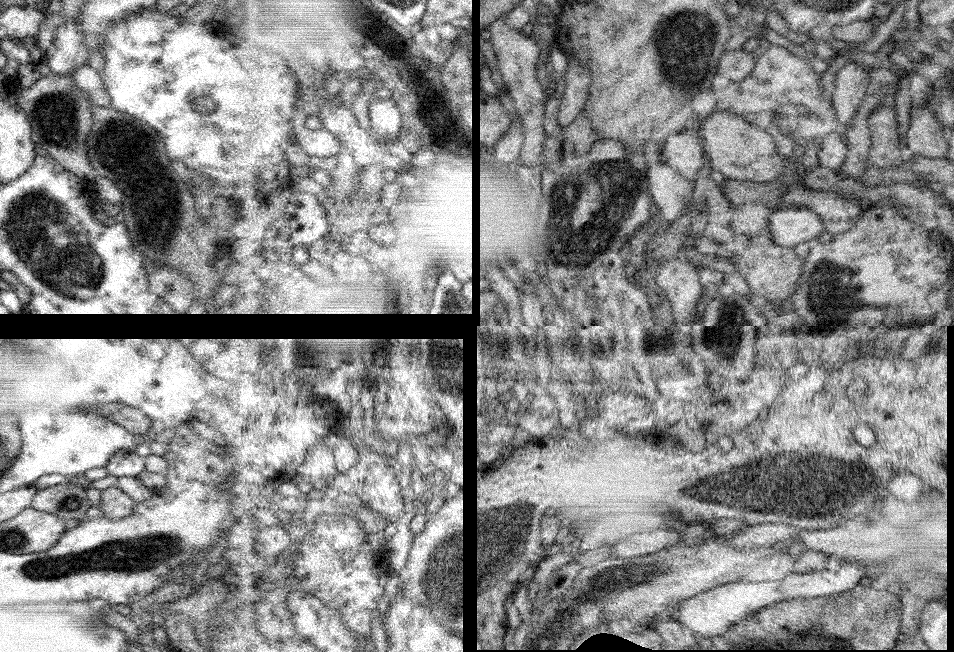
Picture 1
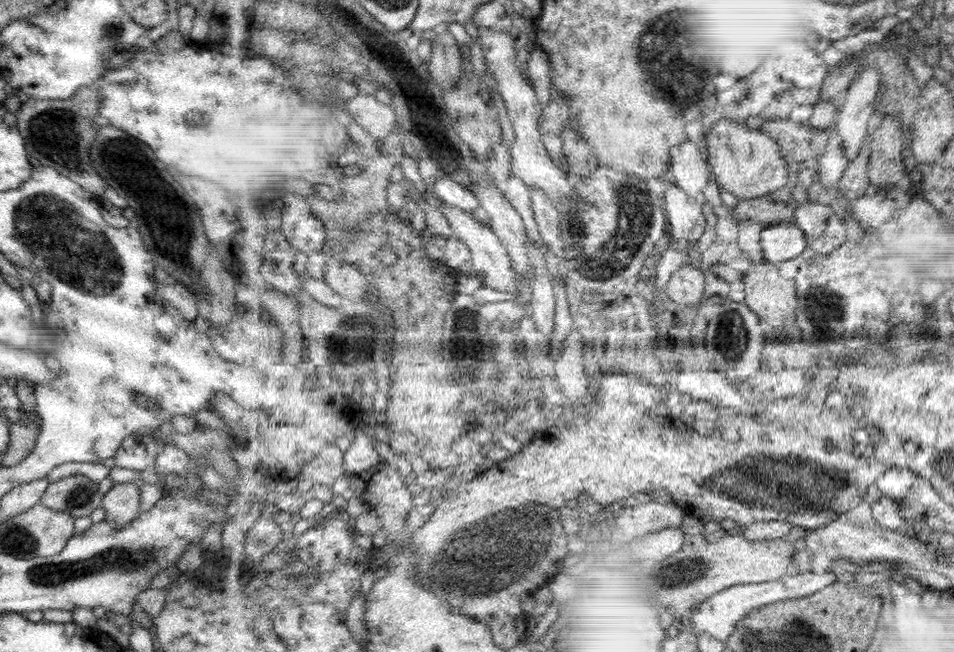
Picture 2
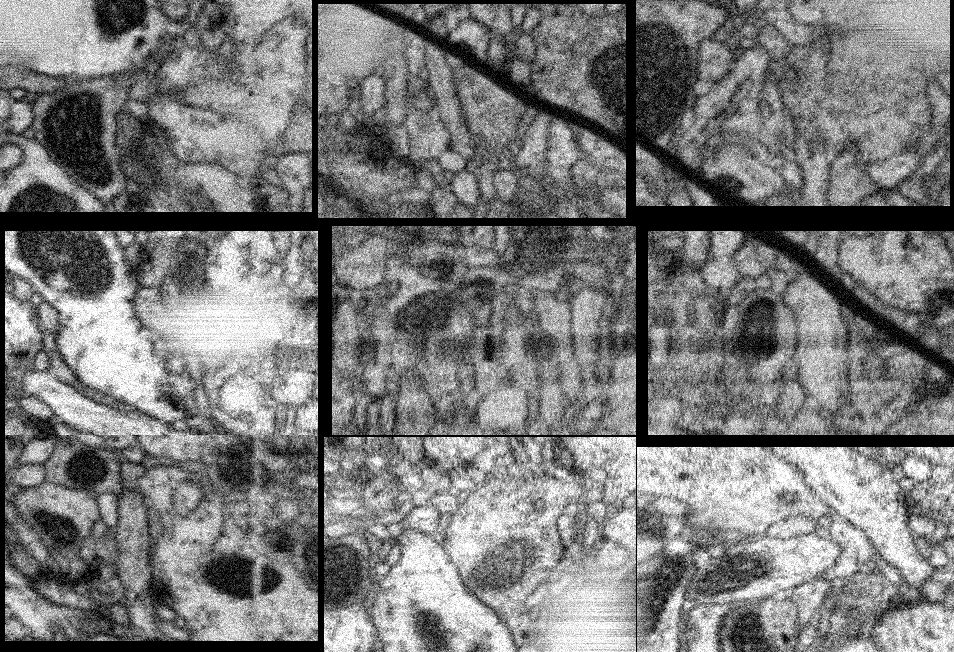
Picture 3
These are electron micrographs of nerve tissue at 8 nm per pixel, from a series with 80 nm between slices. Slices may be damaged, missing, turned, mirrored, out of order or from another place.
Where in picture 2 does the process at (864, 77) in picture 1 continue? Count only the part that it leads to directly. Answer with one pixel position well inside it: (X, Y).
(861, 102)

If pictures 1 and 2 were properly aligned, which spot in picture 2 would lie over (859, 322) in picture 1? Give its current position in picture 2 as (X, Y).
(848, 331)

